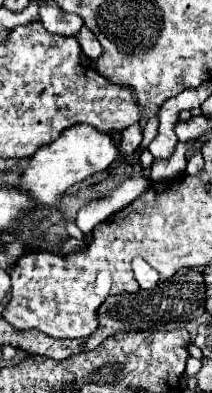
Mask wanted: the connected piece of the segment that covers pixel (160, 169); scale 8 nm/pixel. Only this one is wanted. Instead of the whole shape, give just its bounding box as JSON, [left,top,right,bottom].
[150,142,194,182]

